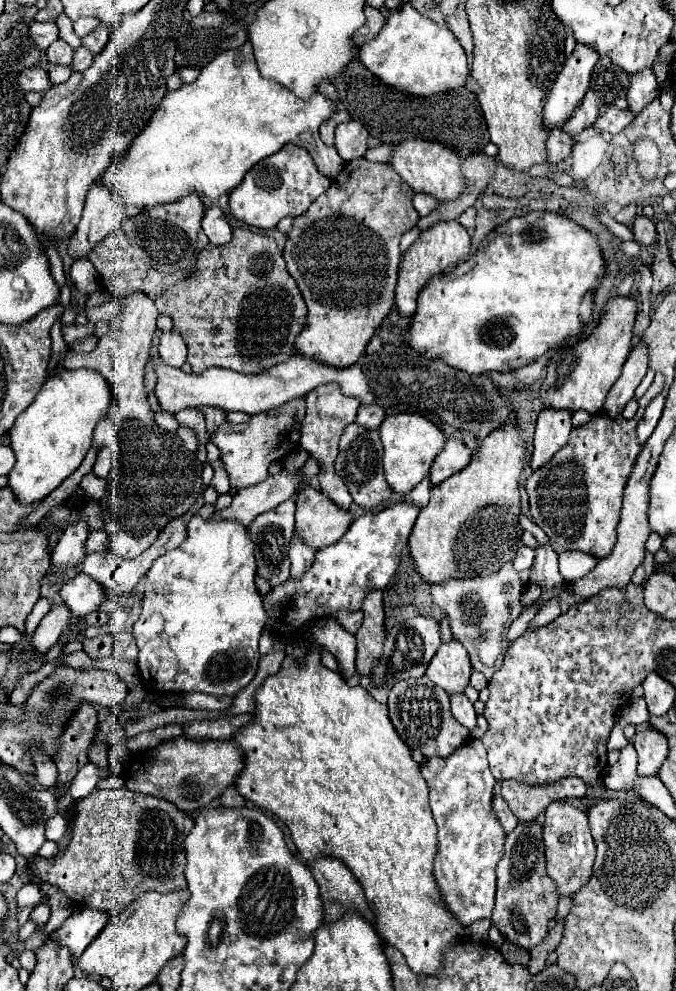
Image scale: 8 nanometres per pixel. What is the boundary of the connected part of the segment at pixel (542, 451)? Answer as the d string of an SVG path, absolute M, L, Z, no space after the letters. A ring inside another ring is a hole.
M543 408L537 418L535 428L535 450L531 458L531 470L537 470L543 466L543 462L549 462L549 458L567 444L567 438L571 434L571 412L569 410L557 410L557 408Z

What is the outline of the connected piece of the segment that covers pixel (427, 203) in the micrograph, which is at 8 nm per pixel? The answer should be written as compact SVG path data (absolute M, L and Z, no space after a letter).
M415 194L413 206L415 206L415 210L419 212L419 216L427 216L431 210L435 210L437 200L431 198L431 194Z

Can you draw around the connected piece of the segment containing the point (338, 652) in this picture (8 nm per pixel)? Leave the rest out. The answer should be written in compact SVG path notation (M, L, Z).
M323 618L313 626L313 644L335 656L343 678L355 674L355 636L345 632L335 618Z

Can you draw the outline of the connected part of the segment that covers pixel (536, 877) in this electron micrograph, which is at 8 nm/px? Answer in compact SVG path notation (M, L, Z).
M539 820L519 822L505 838L505 856L497 864L497 900L493 910L495 928L513 944L533 948L547 936L547 924L557 914L559 894L545 870L543 826Z

